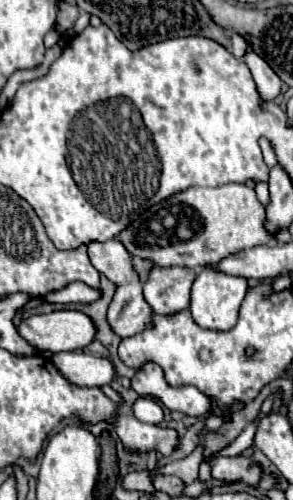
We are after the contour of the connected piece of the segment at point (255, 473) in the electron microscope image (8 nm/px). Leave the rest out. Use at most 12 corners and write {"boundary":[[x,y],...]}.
{"boundary":[[244,456],[210,460],[212,478],[258,484],[260,466]]}

